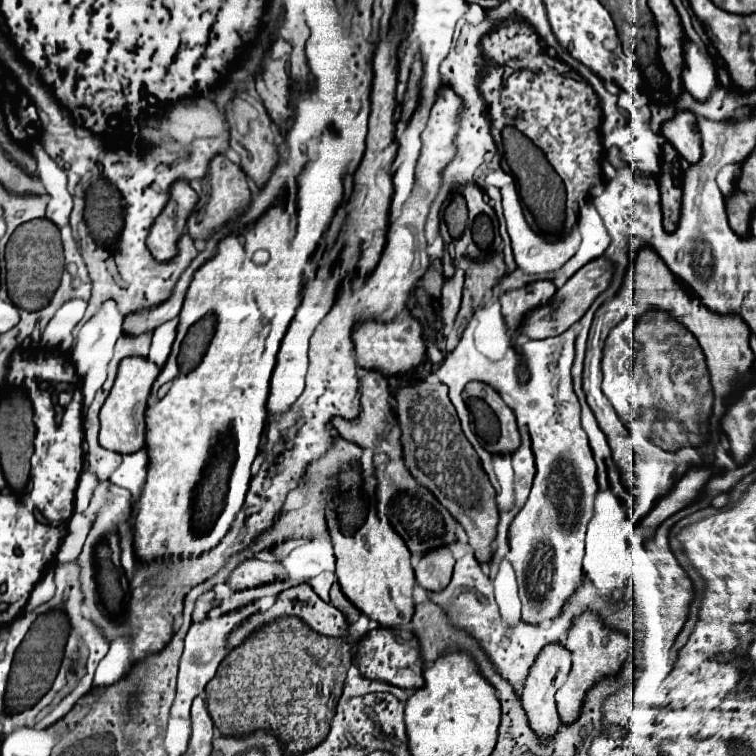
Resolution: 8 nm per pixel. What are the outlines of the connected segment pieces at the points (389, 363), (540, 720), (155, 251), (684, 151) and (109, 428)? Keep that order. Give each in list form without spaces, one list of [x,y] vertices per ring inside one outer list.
[[[407,311],[401,313],[391,323],[379,323],[379,321],[367,321],[357,327],[353,333],[357,363],[365,371],[379,371],[383,377],[395,377],[411,373],[415,367],[419,367],[425,361],[425,341],[423,341],[423,329],[417,319],[413,319]]]
[[[549,645],[543,647],[541,655],[537,657],[535,665],[531,667],[531,673],[527,677],[527,685],[521,693],[521,705],[529,717],[529,727],[533,727],[531,731],[541,739],[541,741],[551,741],[553,735],[557,735],[559,727],[561,727],[561,719],[555,707],[555,693],[561,687],[561,683],[565,681],[565,675],[569,675],[569,651],[565,651],[565,647],[557,647],[557,645]]]
[[[177,181],[171,187],[171,199],[147,237],[147,247],[157,261],[171,261],[177,255],[177,241],[185,233],[185,223],[195,211],[197,201],[199,195],[187,181]]]
[[[679,111],[671,121],[663,125],[663,135],[673,143],[687,163],[701,159],[701,133],[697,129],[697,117],[689,111]]]
[[[123,359],[119,365],[119,373],[115,379],[115,385],[105,401],[105,405],[101,407],[99,419],[101,419],[101,431],[99,431],[99,445],[121,453],[121,455],[129,455],[129,453],[137,453],[139,449],[143,449],[145,445],[145,407],[147,407],[147,397],[151,391],[153,381],[159,375],[159,367],[153,365],[147,359]]]

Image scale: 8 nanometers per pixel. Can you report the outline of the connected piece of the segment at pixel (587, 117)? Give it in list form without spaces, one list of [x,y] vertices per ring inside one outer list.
[[[503,23],[503,27],[483,39],[483,53],[487,69],[481,79],[481,93],[489,105],[489,115],[499,131],[507,125],[515,127],[545,153],[563,179],[569,207],[567,229],[571,229],[581,203],[589,199],[591,189],[603,179],[599,99],[577,71],[543,53],[537,33],[527,23]]]

